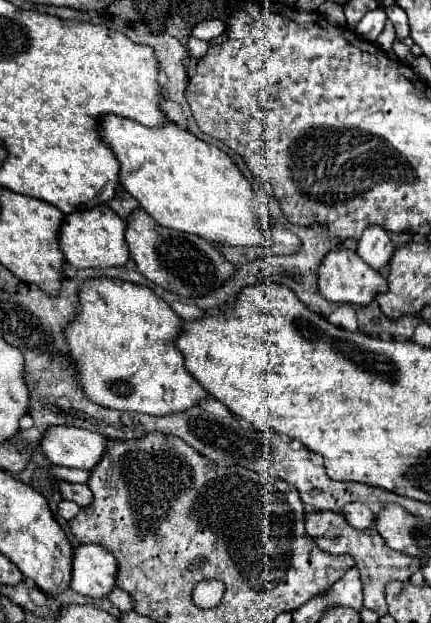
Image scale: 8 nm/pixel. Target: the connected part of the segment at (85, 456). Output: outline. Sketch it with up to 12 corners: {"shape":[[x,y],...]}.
{"shape":[[72,425],[44,431],[52,465],[90,471],[106,437]]}

